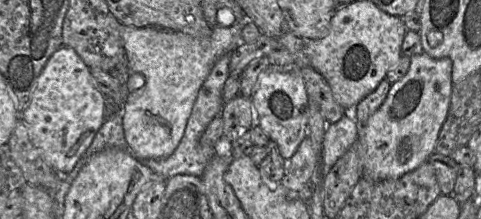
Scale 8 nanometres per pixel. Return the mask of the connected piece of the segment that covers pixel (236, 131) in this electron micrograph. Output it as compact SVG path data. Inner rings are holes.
M237 95L224 104L220 115L223 119L222 136L233 142L253 127L251 98Z

